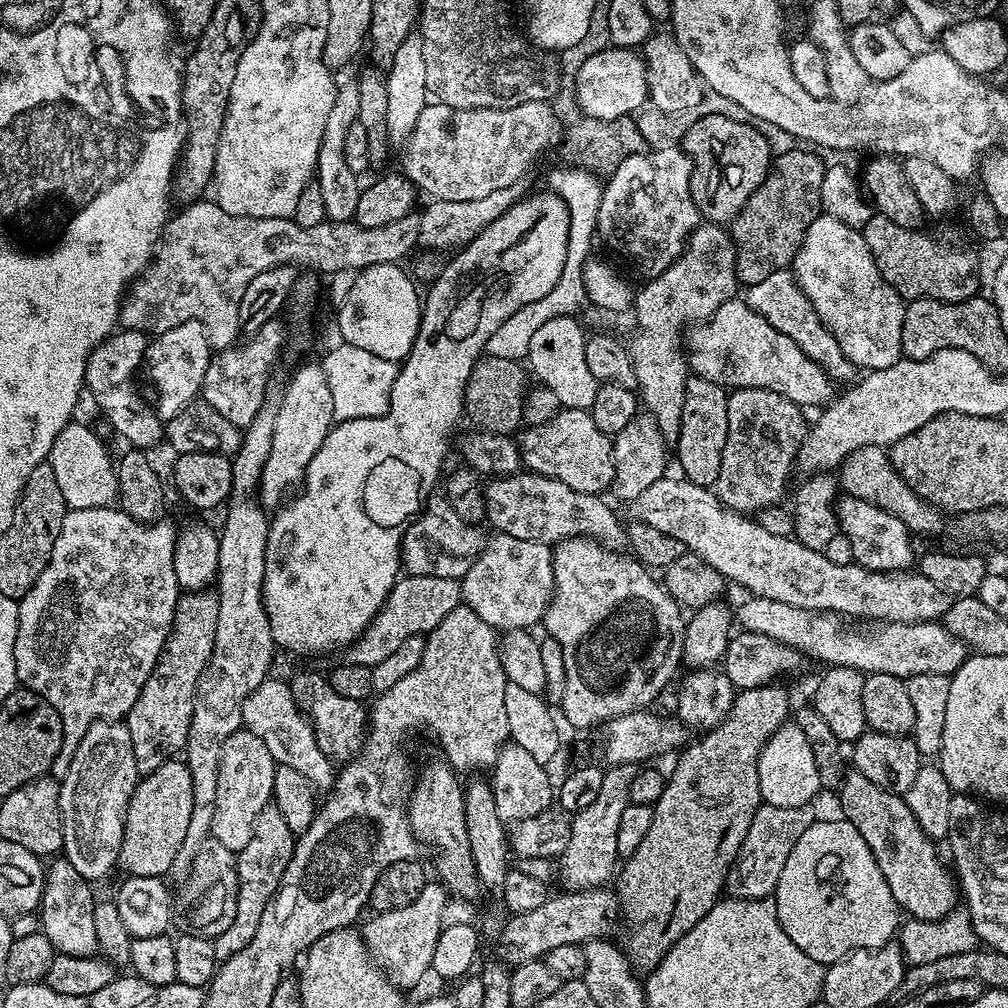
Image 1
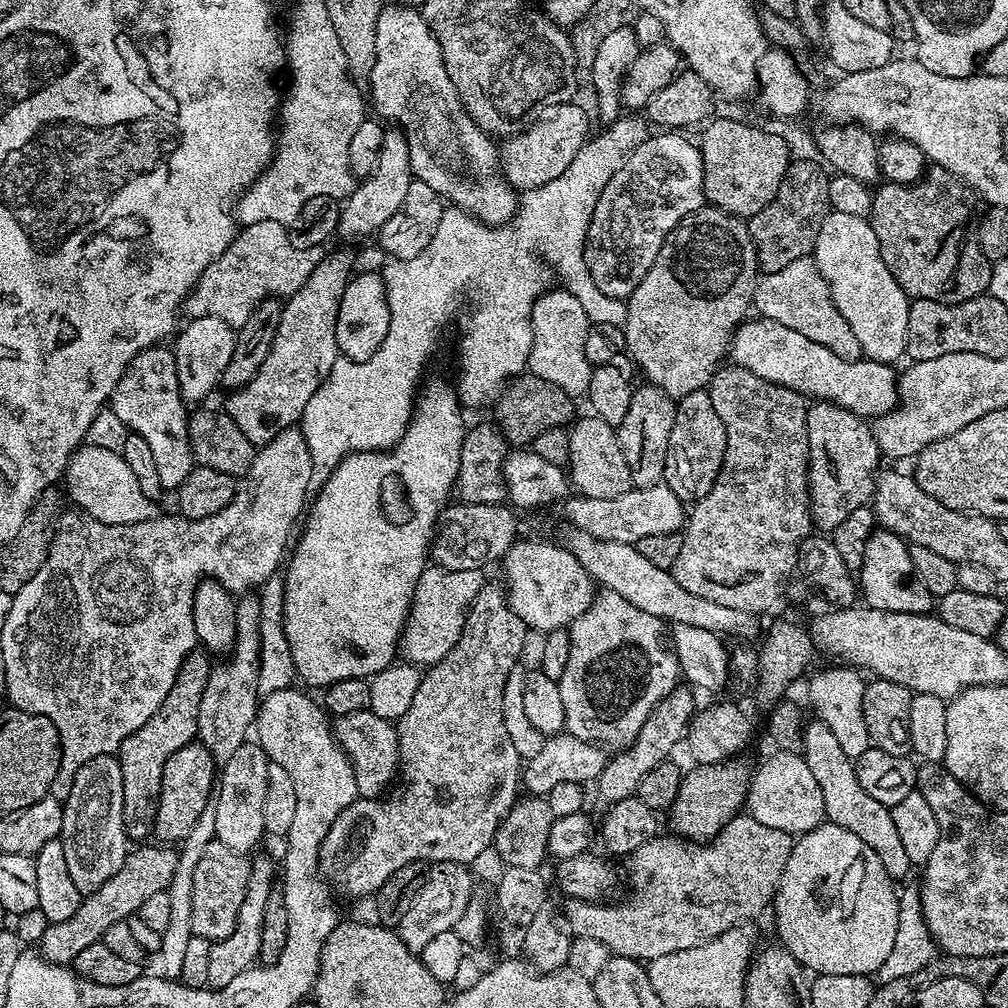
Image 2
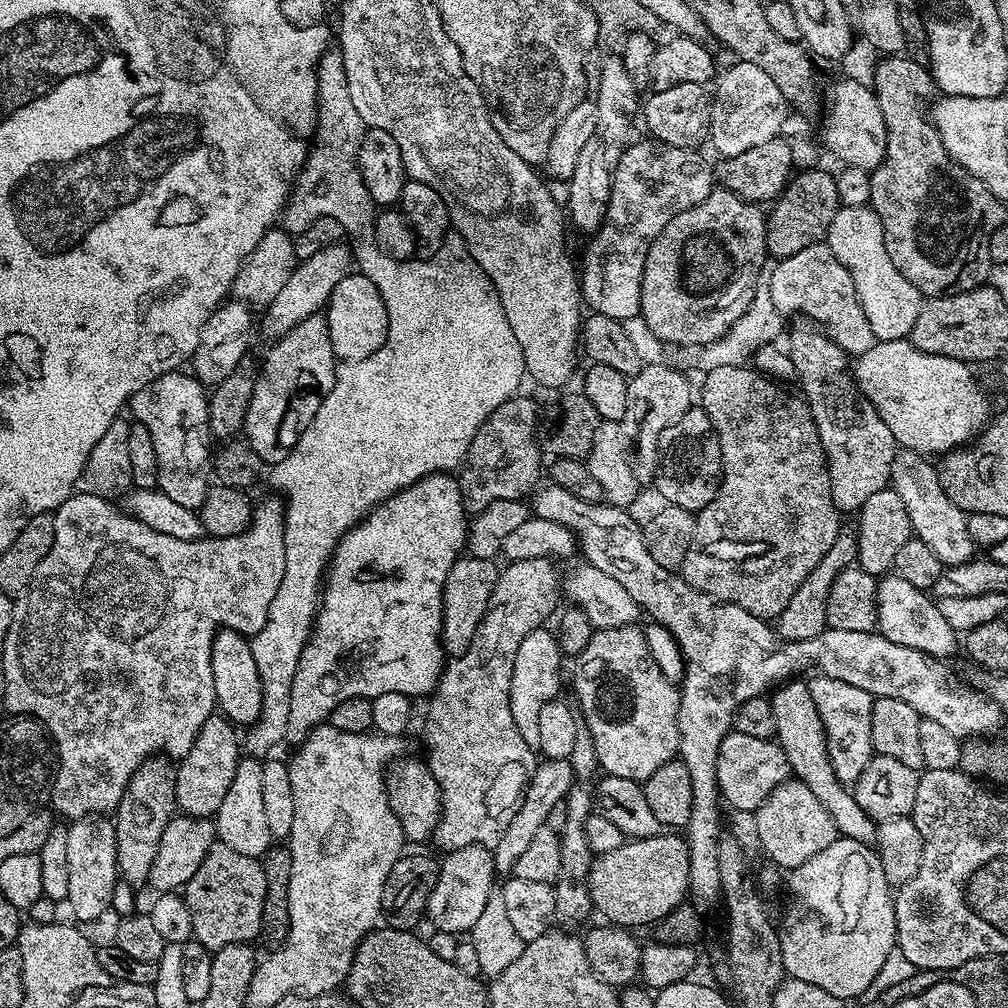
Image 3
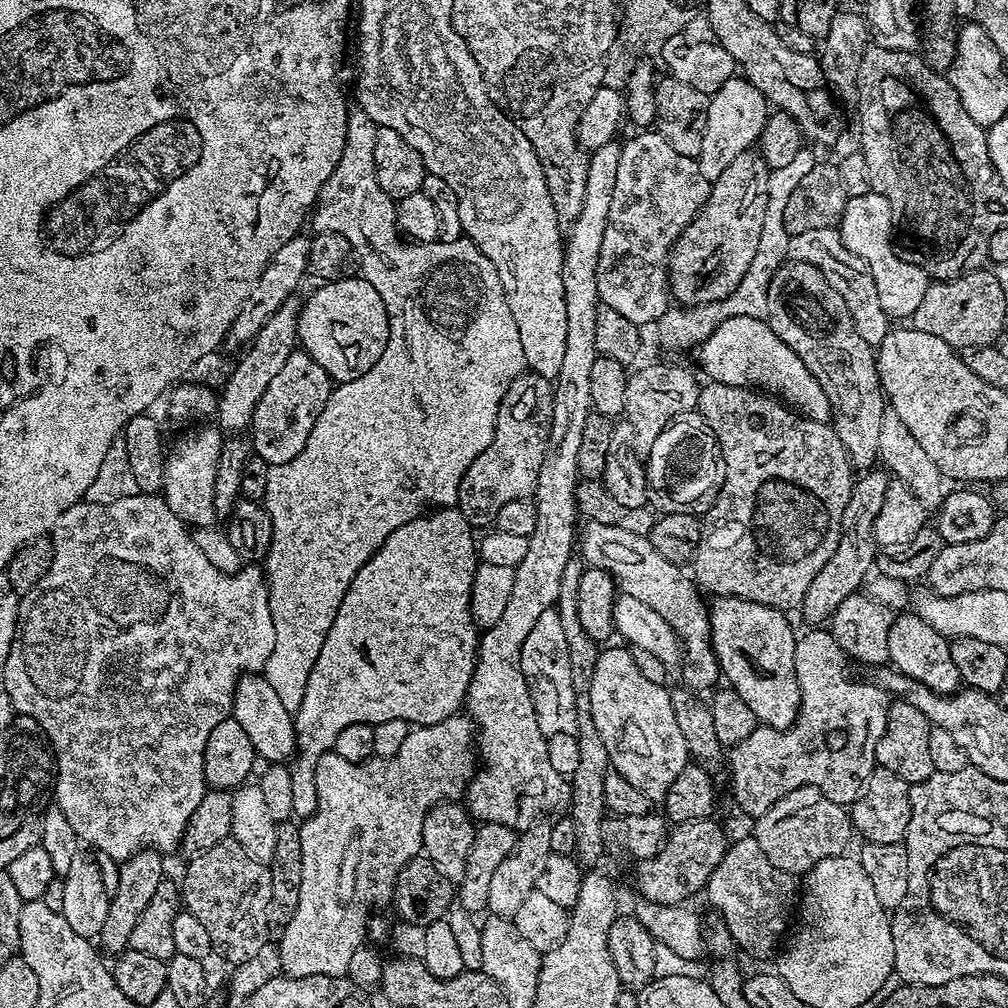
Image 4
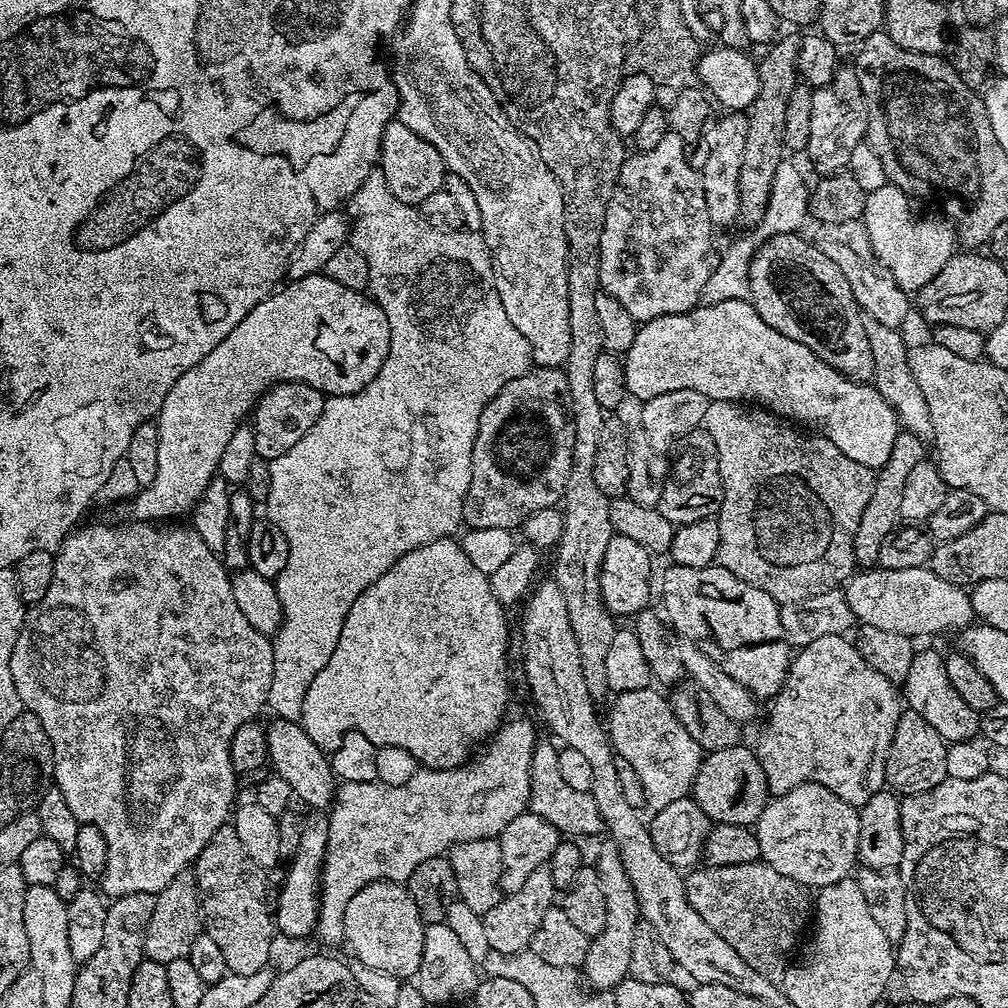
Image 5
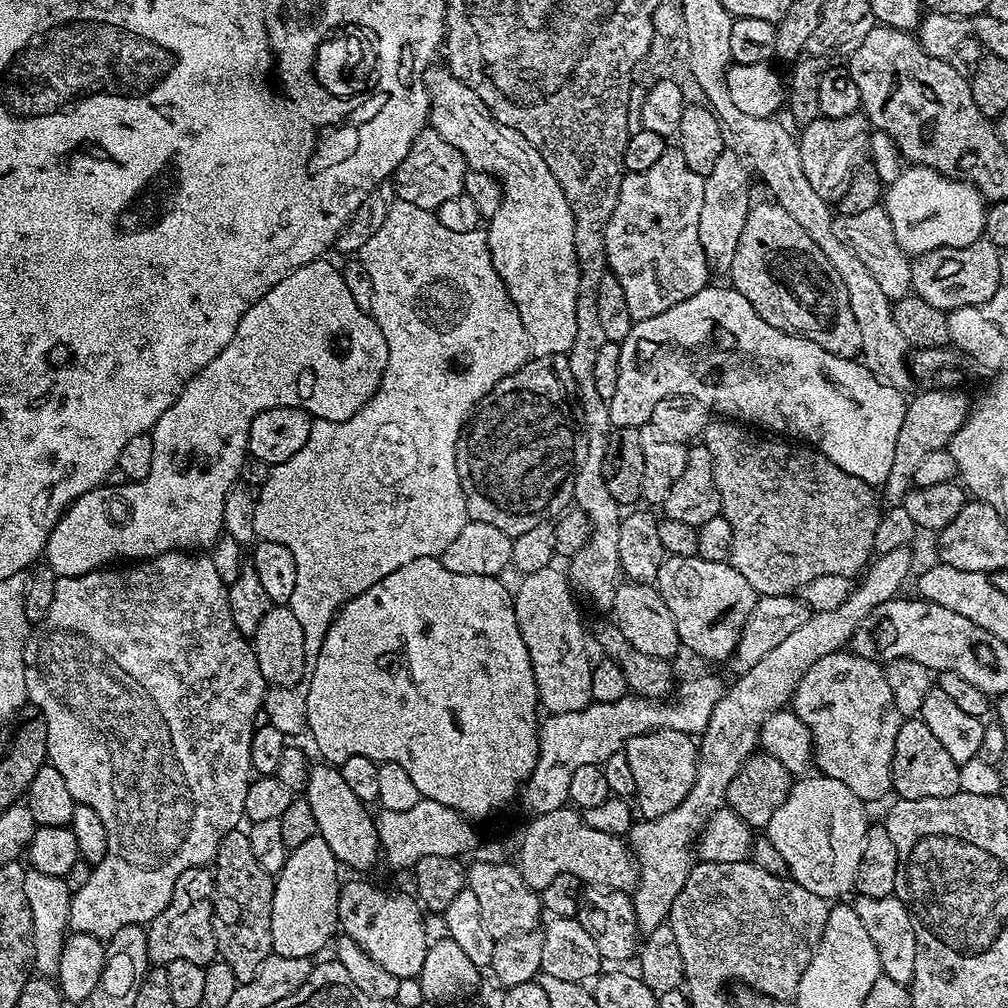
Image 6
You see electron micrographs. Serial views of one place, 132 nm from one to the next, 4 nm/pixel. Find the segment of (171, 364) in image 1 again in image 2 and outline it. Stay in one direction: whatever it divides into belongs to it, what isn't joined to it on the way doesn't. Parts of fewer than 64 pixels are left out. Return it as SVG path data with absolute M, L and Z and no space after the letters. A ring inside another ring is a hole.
M197 316L187 323L175 333L176 344L172 348L174 366L178 370L178 390L186 402L204 402L215 388L221 387L220 379L230 362L230 354L234 354L236 329L217 316Z

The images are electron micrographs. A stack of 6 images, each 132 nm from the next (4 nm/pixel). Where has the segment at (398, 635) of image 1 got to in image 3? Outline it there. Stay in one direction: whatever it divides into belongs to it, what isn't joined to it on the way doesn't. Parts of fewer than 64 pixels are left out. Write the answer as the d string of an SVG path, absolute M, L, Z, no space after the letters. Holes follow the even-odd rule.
M471 554L461 556L447 572L443 586L443 630L441 644L449 657L461 656L469 648L477 626L484 620L489 600L499 576L499 565L493 559L482 559Z

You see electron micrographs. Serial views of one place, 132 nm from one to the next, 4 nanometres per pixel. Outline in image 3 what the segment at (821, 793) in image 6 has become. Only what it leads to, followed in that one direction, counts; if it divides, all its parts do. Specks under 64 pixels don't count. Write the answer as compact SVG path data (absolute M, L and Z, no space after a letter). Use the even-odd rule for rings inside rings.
M795 778L785 780L773 790L766 802L762 802L762 806L754 813L754 820L756 836L760 839L765 854L780 870L802 866L806 858L814 858L818 850L826 850L830 842L838 839L834 818L830 818L826 806L822 806L822 802L818 802L814 794L810 794L810 786Z

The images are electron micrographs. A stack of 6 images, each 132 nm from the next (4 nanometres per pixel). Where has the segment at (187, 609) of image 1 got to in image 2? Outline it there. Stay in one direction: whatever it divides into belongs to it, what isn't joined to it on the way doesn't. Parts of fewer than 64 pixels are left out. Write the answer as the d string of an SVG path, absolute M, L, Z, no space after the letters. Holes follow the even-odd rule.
M194 650L185 658L178 678L166 696L166 702L158 706L154 718L136 730L126 742L120 744L118 759L122 766L122 794L124 798L124 825L129 841L144 842L153 835L152 823L156 820L156 811L162 794L162 770L166 770L166 761L170 754L182 750L182 746L193 743L198 736L198 706L202 702L202 690L212 673L214 664L209 653Z

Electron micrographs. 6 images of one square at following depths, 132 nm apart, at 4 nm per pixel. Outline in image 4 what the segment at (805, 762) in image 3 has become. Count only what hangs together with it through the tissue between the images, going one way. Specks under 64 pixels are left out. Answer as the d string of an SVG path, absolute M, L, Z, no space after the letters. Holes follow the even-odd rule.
M717 596L710 604L712 622L712 649L720 663L723 679L754 710L757 721L765 728L789 728L800 712L802 676L794 670L794 646L798 632L792 629L785 613L778 608L762 606L733 596Z

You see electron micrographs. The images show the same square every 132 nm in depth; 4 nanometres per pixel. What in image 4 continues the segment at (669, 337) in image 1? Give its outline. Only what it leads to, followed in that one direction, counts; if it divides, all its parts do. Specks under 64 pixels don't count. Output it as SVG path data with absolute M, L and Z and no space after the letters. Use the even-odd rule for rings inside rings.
M749 150L738 154L718 178L711 181L708 197L702 210L692 219L690 226L682 230L680 237L674 242L672 252L668 256L668 291L671 299L680 306L705 304L719 300L721 296L729 296L746 278L746 270L750 270L750 262L754 262L754 254L762 238L762 222L766 222L766 206L770 182L768 163L760 157L759 151Z

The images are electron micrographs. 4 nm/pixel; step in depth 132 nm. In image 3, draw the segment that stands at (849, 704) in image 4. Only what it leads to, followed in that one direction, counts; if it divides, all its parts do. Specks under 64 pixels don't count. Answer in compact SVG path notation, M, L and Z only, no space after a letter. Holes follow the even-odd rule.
M819 674L808 680L808 689L814 698L814 706L818 706L818 714L826 730L828 757L834 766L836 776L845 786L855 785L858 774L866 770L874 755L870 742L870 714L874 698L866 690L850 686L850 682L838 682L838 678ZM735 730L728 732L722 738L722 746L718 746L718 762L716 763L716 777L720 787L720 795L723 803L728 804L736 812L748 812L754 814L766 802L766 798L779 784L789 779L790 769L786 762L786 754L776 743L775 739L763 740L762 738L750 738L750 734L738 734Z

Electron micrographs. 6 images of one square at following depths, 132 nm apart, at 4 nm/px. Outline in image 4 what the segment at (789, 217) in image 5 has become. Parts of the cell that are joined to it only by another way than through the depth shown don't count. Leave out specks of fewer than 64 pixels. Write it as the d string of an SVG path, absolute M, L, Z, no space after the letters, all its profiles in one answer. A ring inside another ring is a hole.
M802 150L794 154L792 161L787 166L778 166L768 173L770 190L768 191L768 205L766 206L766 222L762 222L762 238L758 250L754 254L754 262L750 262L750 270L746 270L746 278L738 282L738 286L729 296L721 296L714 302L705 304L693 304L691 306L672 306L668 313L657 320L654 328L660 331L660 344L664 348L688 348L699 346L722 326L730 318L745 316L746 318L765 319L768 314L768 291L772 275L782 267L789 259L788 241L790 239L784 221L784 207L786 201L790 199L790 194L794 194L794 186L802 182L806 174L818 163L817 157L812 157L808 150Z

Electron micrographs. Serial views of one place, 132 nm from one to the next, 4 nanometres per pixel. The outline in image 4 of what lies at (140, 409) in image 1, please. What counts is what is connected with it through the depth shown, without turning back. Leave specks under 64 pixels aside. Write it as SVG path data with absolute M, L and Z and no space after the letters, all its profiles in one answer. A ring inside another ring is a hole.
M219 427L196 428L188 432L176 445L171 445L164 461L162 495L166 506L178 514L186 526L193 529L213 527L217 523L214 510L214 474L218 474L218 454L222 443Z

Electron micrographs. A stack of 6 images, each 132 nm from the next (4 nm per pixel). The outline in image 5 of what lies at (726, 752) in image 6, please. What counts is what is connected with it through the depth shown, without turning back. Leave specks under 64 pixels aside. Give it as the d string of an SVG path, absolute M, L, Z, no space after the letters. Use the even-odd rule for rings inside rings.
M605 842L601 846L600 853L597 854L596 861L594 861L594 867L602 882L602 894L606 898L608 917L600 933L591 937L588 953L582 965L582 976L593 989L612 990L628 976L630 946L634 944L638 931L640 907L636 901L634 886L630 886L630 878L626 878L626 870L622 866L622 858L615 844Z

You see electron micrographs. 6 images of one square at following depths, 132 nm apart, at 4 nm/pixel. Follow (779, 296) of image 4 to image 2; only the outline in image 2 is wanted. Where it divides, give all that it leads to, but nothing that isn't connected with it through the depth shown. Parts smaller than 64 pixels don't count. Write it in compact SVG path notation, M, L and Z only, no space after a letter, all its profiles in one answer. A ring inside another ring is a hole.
M816 402L808 408L808 497L813 525L821 533L835 532L849 514L854 514L854 510L865 507L873 499L880 460L880 447L872 433L872 425L865 417L856 416L837 404Z

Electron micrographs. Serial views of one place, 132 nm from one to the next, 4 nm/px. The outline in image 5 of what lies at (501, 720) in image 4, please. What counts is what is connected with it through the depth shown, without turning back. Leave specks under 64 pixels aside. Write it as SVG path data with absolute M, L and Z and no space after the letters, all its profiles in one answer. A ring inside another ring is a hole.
M537 743L532 750L532 785L528 806L538 818L546 818L550 826L560 831L564 838L581 838L580 836L596 836L604 832L602 814L598 814L598 805L594 803L591 792L573 790L562 779L558 770L558 748L555 743Z

